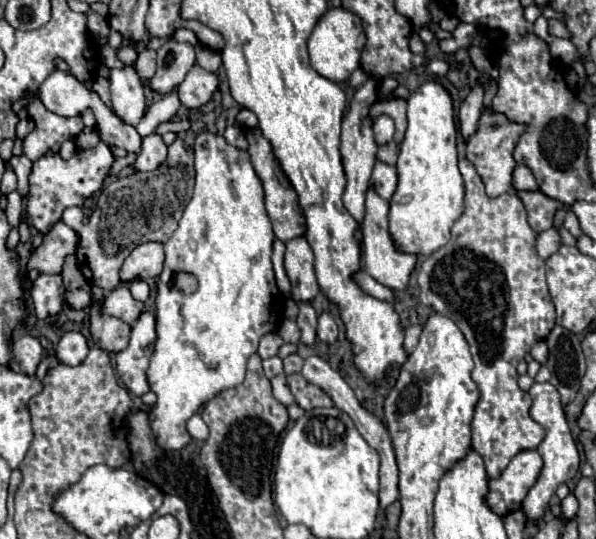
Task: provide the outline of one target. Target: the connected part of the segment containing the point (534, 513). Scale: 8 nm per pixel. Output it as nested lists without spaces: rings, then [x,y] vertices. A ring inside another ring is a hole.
[[[544,382],[535,383],[528,392],[530,392],[532,402],[534,402],[532,408],[530,408],[530,416],[546,430],[546,436],[538,446],[538,452],[544,458],[544,468],[542,468],[542,472],[538,476],[538,482],[530,488],[528,496],[524,498],[522,508],[524,508],[526,516],[528,516],[528,520],[538,520],[544,514],[544,510],[548,508],[548,500],[556,492],[558,484],[562,484],[562,482],[566,482],[566,480],[576,476],[578,466],[580,466],[580,454],[578,454],[576,442],[574,442],[574,438],[570,434],[570,428],[568,428],[568,422],[566,422],[566,416],[564,416],[564,410],[562,410],[562,400],[560,400],[558,390],[554,390],[554,386],[550,382]]]

